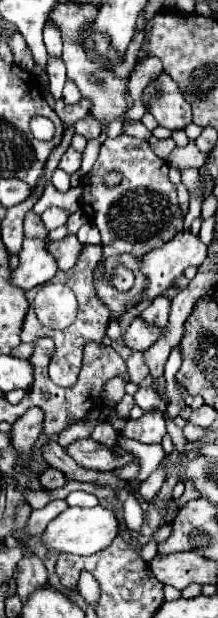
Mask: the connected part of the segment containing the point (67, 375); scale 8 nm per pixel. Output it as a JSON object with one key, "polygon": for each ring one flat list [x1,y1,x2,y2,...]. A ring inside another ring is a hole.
{"polygon":[[84,246,78,264,72,270,68,270,68,272,58,270,56,276,52,278,52,282,62,282,62,284,70,286,74,290,74,294,76,294,76,300,78,300,78,316,64,330,50,330,50,328,46,328,46,326,42,326,38,322,38,318,34,314,34,308,32,308,32,300,36,296,38,288,26,290,26,298,30,302,30,308,28,308,28,314,24,318,24,326,22,326,22,342,36,342,42,336,48,336,48,338,54,340,56,352,54,352,54,358,50,362,50,378,52,378,54,384,64,386,64,388,76,384,76,378,78,378,78,372,80,372,80,366,82,366,82,348,84,348,84,344,88,344,88,342,102,342,102,338,106,336,108,322,110,322,110,312,104,306,104,302,96,296,94,278,92,278,92,270,100,262,100,258,102,258,102,246]]}

